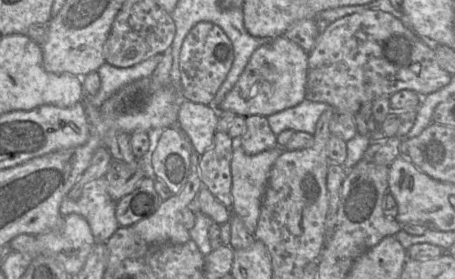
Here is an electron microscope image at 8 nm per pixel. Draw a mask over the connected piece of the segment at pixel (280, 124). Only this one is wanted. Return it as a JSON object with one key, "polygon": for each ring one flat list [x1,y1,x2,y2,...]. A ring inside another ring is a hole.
{"polygon":[[305,98,297,106,267,116,267,120,275,135,286,129,313,135,318,119,329,108,333,107,326,103,313,102]]}

